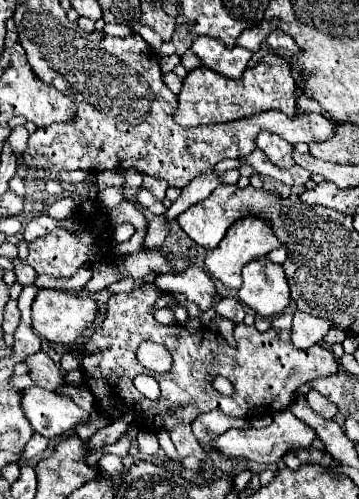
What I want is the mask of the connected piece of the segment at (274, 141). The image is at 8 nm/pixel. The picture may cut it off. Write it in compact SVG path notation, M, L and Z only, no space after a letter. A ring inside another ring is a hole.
M260 131L260 135L256 137L256 147L258 147L260 151L264 151L266 157L268 157L274 165L278 165L278 167L288 169L288 167L294 165L294 157L292 157L294 147L292 147L288 141L284 141L282 137L274 135L274 133Z

